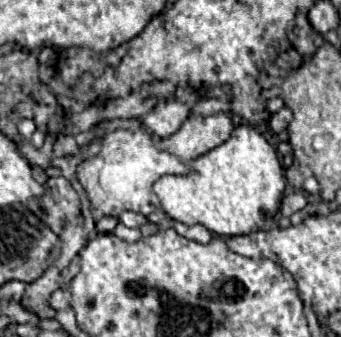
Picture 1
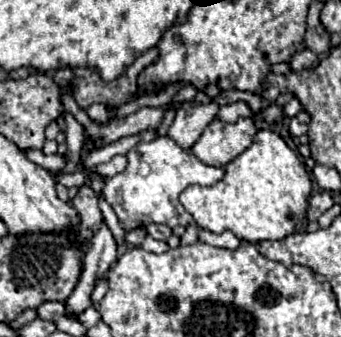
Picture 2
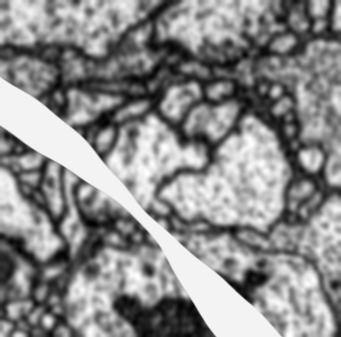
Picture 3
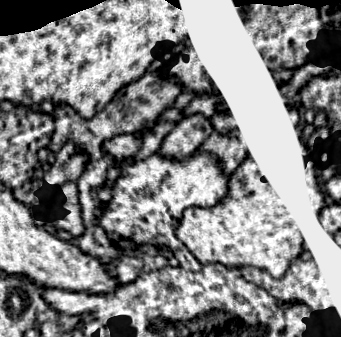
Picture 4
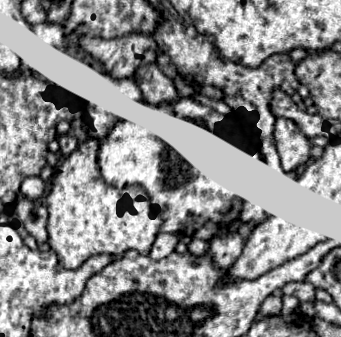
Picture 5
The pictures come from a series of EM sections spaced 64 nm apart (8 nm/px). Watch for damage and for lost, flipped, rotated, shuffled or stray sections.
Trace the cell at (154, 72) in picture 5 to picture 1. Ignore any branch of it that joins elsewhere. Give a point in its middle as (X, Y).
(166, 120)

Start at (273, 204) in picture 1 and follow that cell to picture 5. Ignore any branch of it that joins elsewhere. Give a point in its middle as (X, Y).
(83, 218)

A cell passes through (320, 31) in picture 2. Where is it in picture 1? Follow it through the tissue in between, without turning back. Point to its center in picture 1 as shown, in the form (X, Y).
(308, 40)

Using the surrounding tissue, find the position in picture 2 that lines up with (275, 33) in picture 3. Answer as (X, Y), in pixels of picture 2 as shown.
(290, 49)

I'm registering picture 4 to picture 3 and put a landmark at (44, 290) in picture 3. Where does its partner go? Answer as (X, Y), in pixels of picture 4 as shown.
(78, 310)

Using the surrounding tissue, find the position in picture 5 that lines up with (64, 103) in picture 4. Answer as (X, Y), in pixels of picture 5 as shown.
(277, 49)

